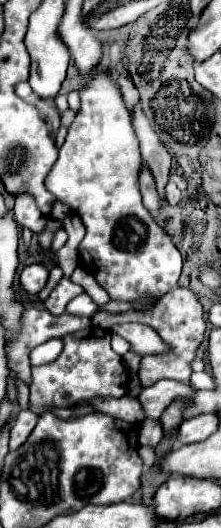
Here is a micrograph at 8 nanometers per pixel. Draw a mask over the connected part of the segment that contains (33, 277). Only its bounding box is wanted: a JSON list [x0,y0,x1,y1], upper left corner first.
[20,265,48,293]

